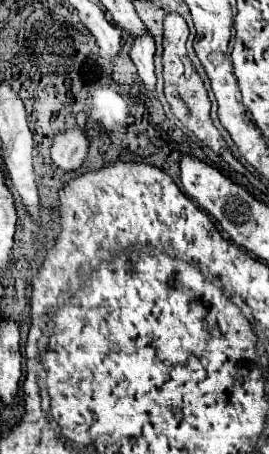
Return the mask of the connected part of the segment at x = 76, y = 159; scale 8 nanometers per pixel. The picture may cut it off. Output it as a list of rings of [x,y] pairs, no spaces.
[[[78,115],[76,127],[68,129],[66,133],[58,133],[54,137],[50,155],[60,169],[74,171],[82,165],[86,151],[88,151],[88,137],[84,135],[84,115]]]

